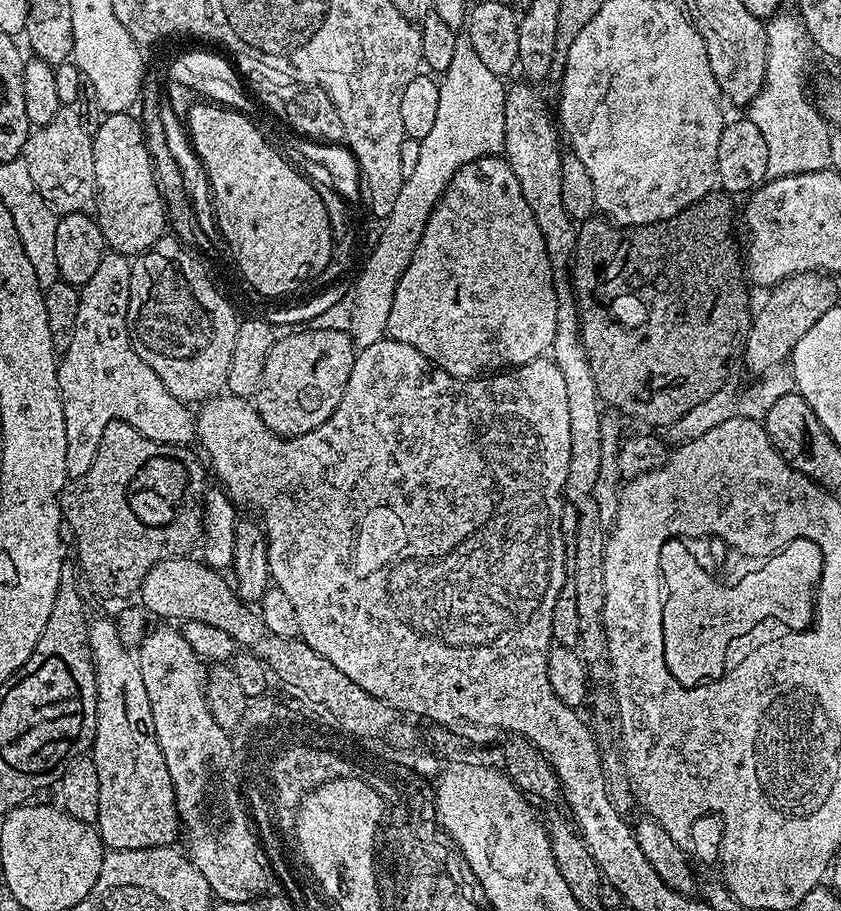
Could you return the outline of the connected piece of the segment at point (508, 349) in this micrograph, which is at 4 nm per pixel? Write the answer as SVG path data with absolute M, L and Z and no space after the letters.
M500 154L483 156L481 160L463 164L452 174L452 181L448 183L445 192L440 195L440 201L436 203L435 210L426 222L420 244L410 258L410 266L406 266L398 282L392 299L387 335L398 342L406 342L406 346L414 346L414 350L421 352L431 364L437 364L442 370L446 370L446 374L467 380L480 378L485 374L495 373L497 370L511 370L520 367L521 364L528 364L531 360L541 359L551 349L554 342L557 318L556 285L552 264L548 261L546 242L542 238L542 230L530 206L526 206L526 198L522 198L522 186L518 186L518 178L514 178L514 170L509 166L507 159Z

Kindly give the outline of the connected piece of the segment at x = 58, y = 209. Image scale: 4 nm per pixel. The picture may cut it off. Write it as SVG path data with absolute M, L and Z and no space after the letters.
M61 107L60 112L50 122L33 127L28 133L22 153L31 181L41 192L42 198L57 214L91 213L96 206L96 179L94 178L94 150L89 132L82 128L77 119L75 107Z

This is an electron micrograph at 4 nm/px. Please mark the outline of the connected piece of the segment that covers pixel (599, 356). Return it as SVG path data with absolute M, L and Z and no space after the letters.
M709 194L686 210L674 214L669 220L659 220L653 224L643 224L633 228L617 226L604 218L583 221L576 234L576 249L572 252L570 279L572 290L576 293L576 312L580 316L580 342L590 358L590 370L594 370L594 382L598 386L601 401L620 404L631 415L641 415L659 424L665 424L672 418L684 413L684 408L693 409L696 400L705 400L718 391L729 379L728 363L737 359L743 349L746 338L752 329L754 304L748 301L749 281L746 279L742 252L736 249L732 241L732 204L727 195Z

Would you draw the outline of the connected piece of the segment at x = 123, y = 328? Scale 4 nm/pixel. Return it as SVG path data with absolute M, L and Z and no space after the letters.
M105 251L98 271L80 288L78 322L70 338L70 346L56 365L56 385L62 402L62 418L66 418L66 462L70 466L87 466L94 462L102 430L112 420L134 426L155 444L188 446L196 440L194 412L180 400L138 358L128 332L128 299L132 260L120 252Z

